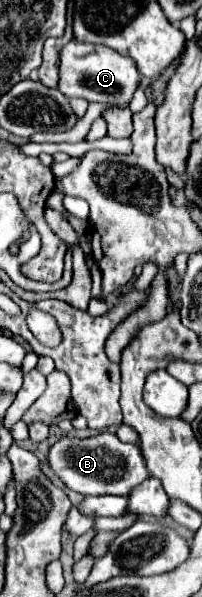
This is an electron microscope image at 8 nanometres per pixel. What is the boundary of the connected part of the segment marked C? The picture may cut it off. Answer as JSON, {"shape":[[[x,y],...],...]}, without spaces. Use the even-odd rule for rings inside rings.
{"shape":[[[70,41],[60,51],[60,83],[58,89],[66,97],[82,97],[86,101],[114,103],[126,107],[136,91],[136,83],[140,73],[134,63],[124,55],[118,55],[114,49],[104,45],[86,45],[78,41]]]}

